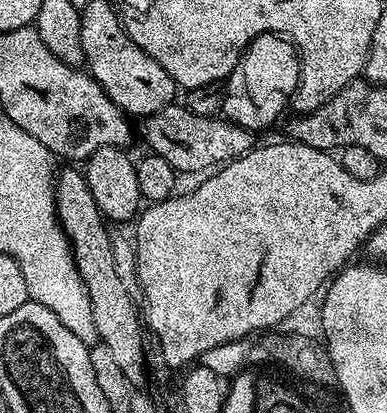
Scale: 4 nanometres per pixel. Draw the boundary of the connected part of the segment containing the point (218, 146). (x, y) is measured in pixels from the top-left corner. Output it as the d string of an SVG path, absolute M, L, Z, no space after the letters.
M178 102L160 108L156 114L145 117L141 124L142 140L150 147L147 149L153 155L164 158L179 174L202 171L205 173L215 166L228 164L226 156L235 160L250 151L256 144L255 133L250 130L217 116L200 118Z

